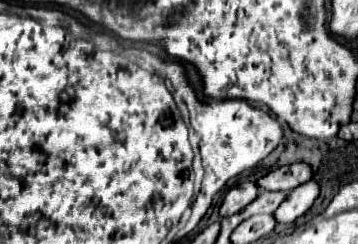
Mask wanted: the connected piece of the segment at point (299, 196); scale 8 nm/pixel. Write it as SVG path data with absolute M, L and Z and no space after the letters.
M315 180L305 182L303 186L297 186L287 196L287 202L283 202L283 206L279 206L279 210L275 212L277 222L293 222L313 206L317 196L319 196L319 184Z

